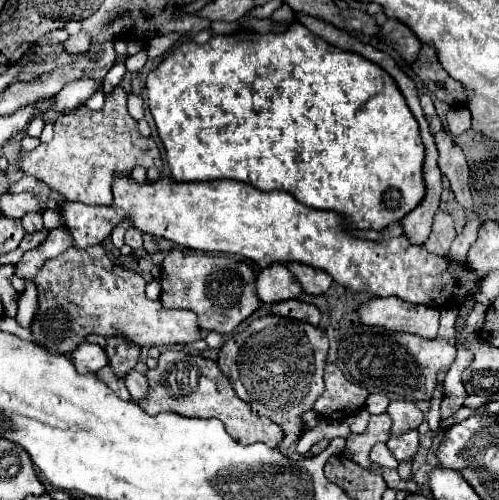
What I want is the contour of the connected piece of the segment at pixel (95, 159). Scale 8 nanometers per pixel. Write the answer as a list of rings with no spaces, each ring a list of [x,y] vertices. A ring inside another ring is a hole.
[[[115,87],[101,111],[91,111],[85,105],[75,113],[61,115],[53,127],[55,135],[49,143],[41,143],[29,153],[21,153],[19,165],[25,175],[43,179],[53,191],[59,191],[69,201],[85,205],[111,205],[111,185],[117,175],[129,175],[135,167],[159,169],[163,163],[159,149],[151,137],[141,137],[137,121],[127,113],[127,93]]]

